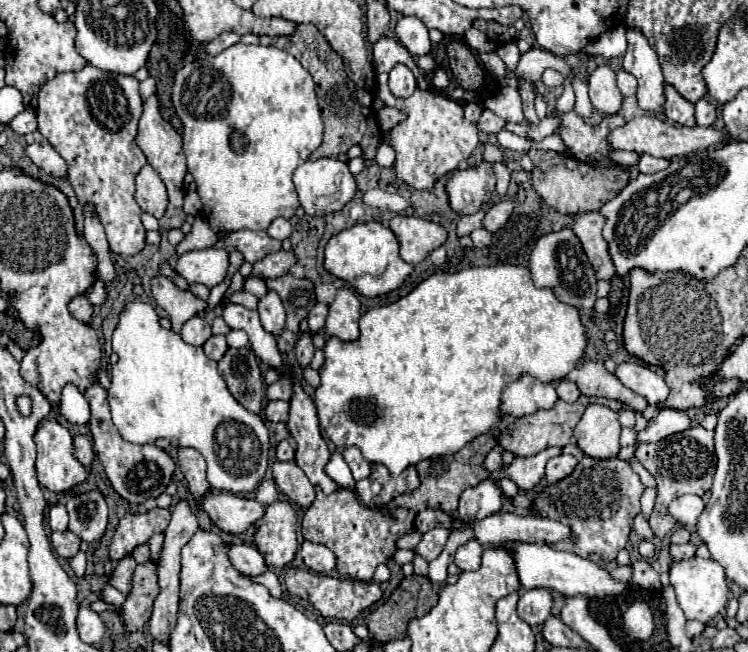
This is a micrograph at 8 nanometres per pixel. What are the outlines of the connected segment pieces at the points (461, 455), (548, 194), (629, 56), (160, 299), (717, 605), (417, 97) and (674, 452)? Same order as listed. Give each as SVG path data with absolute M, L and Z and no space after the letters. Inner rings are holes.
M482 434L478 438L474 438L470 444L466 444L462 450L458 450L452 456L440 456L440 458L432 458L432 460L422 460L420 464L416 464L418 470L418 478L420 478L420 486L412 492L400 494L394 498L394 504L400 508L408 508L412 512L420 512L424 508L440 508L444 512L454 512L458 506L458 498L460 492L464 492L468 486L476 486L482 480L486 480L490 474L482 468L484 456L496 446L496 440L492 434Z
M528 150L528 156L534 162L532 168L532 186L540 194L540 198L552 206L560 214L582 214L600 210L604 202L610 202L628 182L630 172L624 168L590 168L588 164L576 160L570 154L558 154L558 152L544 152L544 150Z
M624 26L628 38L628 52L624 56L624 70L638 80L638 104L646 112L664 112L664 76L656 52L640 30Z
M156 276L152 280L152 296L156 300L158 306L162 306L168 314L170 314L170 322L172 322L172 332L180 332L182 324L204 312L208 308L206 300L196 298L192 292L182 292L176 288L176 284L166 278L166 276Z
M694 556L688 560L676 562L670 568L670 584L674 586L678 604L684 610L684 616L688 620L700 620L706 624L706 622L714 620L714 616L718 616L726 608L728 584L726 584L724 568L714 560L704 560L704 558Z
M386 72L376 76L376 96L386 106L396 106L406 112L406 120L392 128L388 134L384 134L384 140L390 142L396 150L396 176L418 190L428 190L432 184L446 176L448 172L460 168L472 150L478 144L478 128L466 120L462 104L446 98L442 94L436 94L432 90L416 90L410 98L400 100L394 98L388 90L388 78Z
M692 426L680 434L672 434L654 444L638 444L634 458L656 478L658 482L658 498L654 512L650 516L650 528L654 530L656 538L664 538L668 532L674 530L676 522L666 514L668 504L682 496L682 494L698 494L702 496L712 488L712 478L716 472L716 454L714 454L714 432Z

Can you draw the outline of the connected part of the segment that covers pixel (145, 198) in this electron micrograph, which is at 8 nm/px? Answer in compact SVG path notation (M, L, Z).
M146 164L136 176L136 202L142 210L160 218L168 206L166 186L150 164Z

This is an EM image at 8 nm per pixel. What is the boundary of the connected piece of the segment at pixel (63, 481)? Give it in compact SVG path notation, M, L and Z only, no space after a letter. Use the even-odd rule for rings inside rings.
M44 420L40 422L40 426L36 428L34 434L34 442L36 442L36 474L38 474L38 482L40 486L48 488L50 492L64 492L64 490L72 490L78 484L82 484L88 474L86 468L74 458L74 446L72 446L72 436L68 434L68 430L58 424L56 420Z

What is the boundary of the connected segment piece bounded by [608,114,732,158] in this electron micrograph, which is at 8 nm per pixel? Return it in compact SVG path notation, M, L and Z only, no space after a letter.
M644 114L644 116L638 116L634 120L630 120L626 126L616 128L608 136L608 140L610 140L610 144L616 150L634 150L638 154L652 154L652 156L660 156L660 158L674 158L674 156L686 156L686 154L692 154L692 152L702 152L708 146L720 144L724 140L732 140L732 138L724 136L724 132L720 132L720 130L716 130L712 126L708 126L708 128L704 128L704 126L688 128L688 126L666 122L660 116Z

